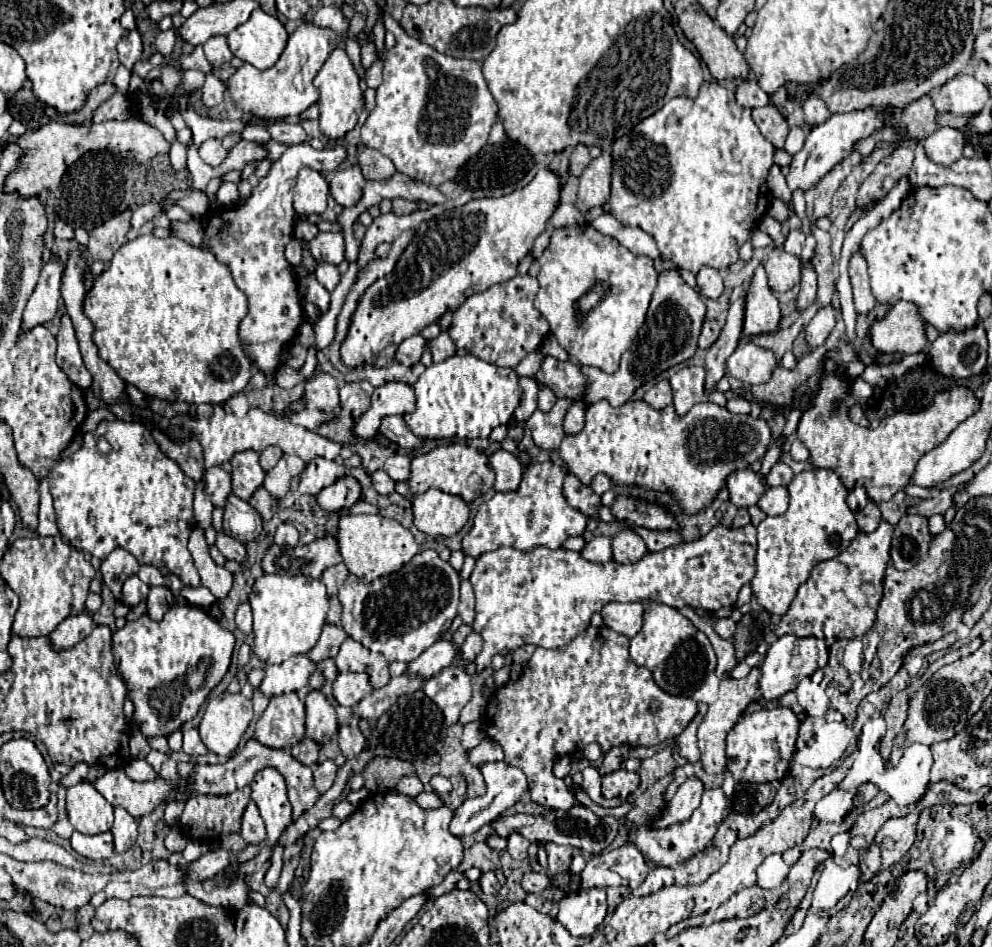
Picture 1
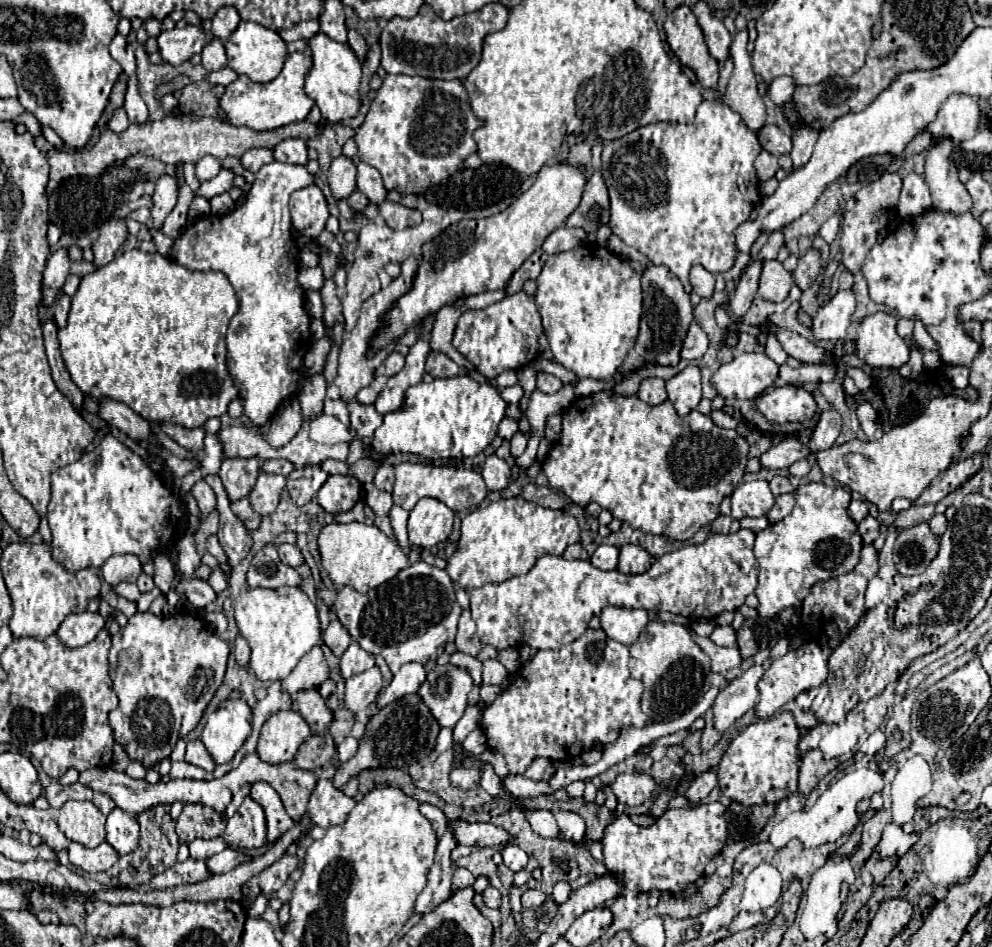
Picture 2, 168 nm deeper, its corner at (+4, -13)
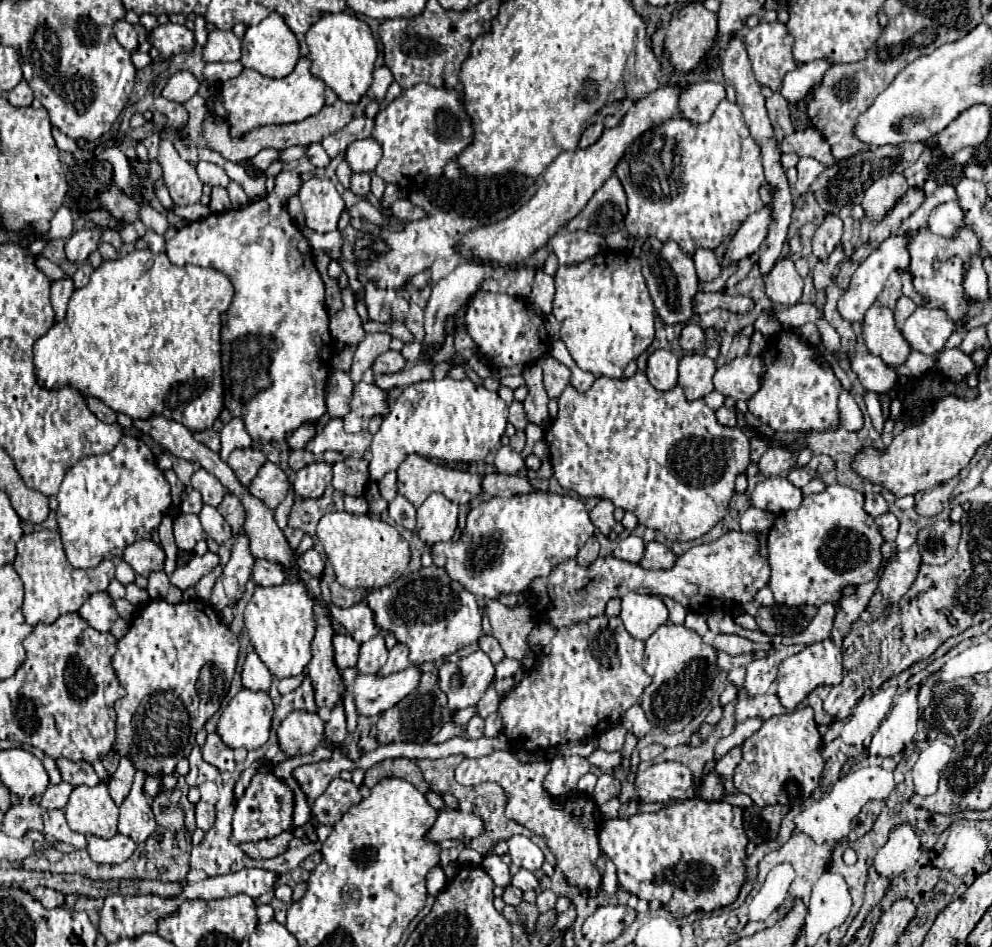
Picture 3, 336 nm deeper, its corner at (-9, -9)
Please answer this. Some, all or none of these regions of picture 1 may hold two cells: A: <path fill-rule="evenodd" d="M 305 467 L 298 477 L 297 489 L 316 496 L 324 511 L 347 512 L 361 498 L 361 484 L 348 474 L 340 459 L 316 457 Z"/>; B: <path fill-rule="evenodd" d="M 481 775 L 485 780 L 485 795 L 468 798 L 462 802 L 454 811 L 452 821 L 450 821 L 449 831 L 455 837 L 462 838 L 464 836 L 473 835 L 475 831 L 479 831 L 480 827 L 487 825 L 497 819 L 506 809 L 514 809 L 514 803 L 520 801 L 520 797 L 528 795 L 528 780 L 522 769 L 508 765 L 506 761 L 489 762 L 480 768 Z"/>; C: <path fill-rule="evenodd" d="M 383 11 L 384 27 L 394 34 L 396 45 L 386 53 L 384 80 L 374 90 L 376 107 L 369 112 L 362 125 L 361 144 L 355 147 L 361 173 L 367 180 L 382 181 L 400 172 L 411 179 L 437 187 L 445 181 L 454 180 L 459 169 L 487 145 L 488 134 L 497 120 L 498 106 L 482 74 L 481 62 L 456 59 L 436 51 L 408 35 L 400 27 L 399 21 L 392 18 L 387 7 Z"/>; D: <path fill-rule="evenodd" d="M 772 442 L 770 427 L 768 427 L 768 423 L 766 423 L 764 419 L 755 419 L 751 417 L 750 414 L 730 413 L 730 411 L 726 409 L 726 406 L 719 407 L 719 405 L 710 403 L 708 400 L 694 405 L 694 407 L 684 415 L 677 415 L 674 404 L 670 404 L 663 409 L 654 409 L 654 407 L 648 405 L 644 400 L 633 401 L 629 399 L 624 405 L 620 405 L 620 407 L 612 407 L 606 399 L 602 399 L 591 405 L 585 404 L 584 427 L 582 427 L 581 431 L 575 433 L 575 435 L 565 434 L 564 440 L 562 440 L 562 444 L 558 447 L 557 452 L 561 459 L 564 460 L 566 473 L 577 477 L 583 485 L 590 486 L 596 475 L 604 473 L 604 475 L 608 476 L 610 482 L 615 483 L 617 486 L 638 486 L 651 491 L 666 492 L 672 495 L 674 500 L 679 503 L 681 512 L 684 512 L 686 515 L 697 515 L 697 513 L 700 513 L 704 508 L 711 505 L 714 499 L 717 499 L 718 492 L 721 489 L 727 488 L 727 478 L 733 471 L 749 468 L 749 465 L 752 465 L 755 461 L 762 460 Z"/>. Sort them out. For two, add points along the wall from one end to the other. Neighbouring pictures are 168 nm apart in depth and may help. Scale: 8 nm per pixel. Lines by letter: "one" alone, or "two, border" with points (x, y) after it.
A: two, border (347, 474), (340, 476), (314, 495)
B: one
C: two, border (361, 144), (376, 148), (385, 154), (391, 160), (396, 172)
D: one

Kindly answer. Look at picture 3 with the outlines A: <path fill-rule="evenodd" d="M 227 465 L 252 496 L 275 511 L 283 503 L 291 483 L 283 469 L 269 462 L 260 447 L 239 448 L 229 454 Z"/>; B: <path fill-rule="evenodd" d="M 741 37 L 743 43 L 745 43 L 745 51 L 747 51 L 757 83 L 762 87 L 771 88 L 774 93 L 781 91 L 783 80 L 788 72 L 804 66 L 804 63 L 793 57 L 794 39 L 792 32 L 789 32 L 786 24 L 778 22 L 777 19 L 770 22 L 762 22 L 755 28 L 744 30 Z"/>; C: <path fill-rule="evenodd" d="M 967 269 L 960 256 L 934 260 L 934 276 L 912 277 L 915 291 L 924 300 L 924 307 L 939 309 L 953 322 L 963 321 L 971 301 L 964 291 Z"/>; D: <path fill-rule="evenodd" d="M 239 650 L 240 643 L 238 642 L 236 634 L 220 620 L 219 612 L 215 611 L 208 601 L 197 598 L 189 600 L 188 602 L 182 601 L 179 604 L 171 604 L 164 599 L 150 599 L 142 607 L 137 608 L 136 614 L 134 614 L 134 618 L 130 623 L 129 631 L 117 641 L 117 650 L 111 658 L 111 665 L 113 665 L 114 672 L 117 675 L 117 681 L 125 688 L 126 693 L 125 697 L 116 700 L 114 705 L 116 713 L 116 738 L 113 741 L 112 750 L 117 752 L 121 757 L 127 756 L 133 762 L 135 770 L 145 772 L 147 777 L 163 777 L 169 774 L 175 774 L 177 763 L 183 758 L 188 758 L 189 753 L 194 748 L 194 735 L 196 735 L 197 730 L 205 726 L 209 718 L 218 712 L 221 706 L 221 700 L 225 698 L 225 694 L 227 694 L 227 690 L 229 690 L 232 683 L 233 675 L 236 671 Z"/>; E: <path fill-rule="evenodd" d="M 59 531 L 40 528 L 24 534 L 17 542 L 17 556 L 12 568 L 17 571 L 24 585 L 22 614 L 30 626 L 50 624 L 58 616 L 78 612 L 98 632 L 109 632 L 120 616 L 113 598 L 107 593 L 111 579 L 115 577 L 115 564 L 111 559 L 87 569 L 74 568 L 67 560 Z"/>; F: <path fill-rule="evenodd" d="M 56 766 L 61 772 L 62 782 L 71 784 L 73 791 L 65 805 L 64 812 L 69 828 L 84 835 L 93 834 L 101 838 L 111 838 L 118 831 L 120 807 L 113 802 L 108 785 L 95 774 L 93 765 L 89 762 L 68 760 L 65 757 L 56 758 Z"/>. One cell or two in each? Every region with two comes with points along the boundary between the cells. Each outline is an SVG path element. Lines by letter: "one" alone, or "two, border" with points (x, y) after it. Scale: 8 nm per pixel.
A: two, border (268, 461), (256, 472), (246, 487)
B: one
C: one
D: one
E: two, border (105, 591), (95, 591), (78, 608), (78, 611)
F: two, border (102, 782), (93, 785), (81, 783), (74, 787)

